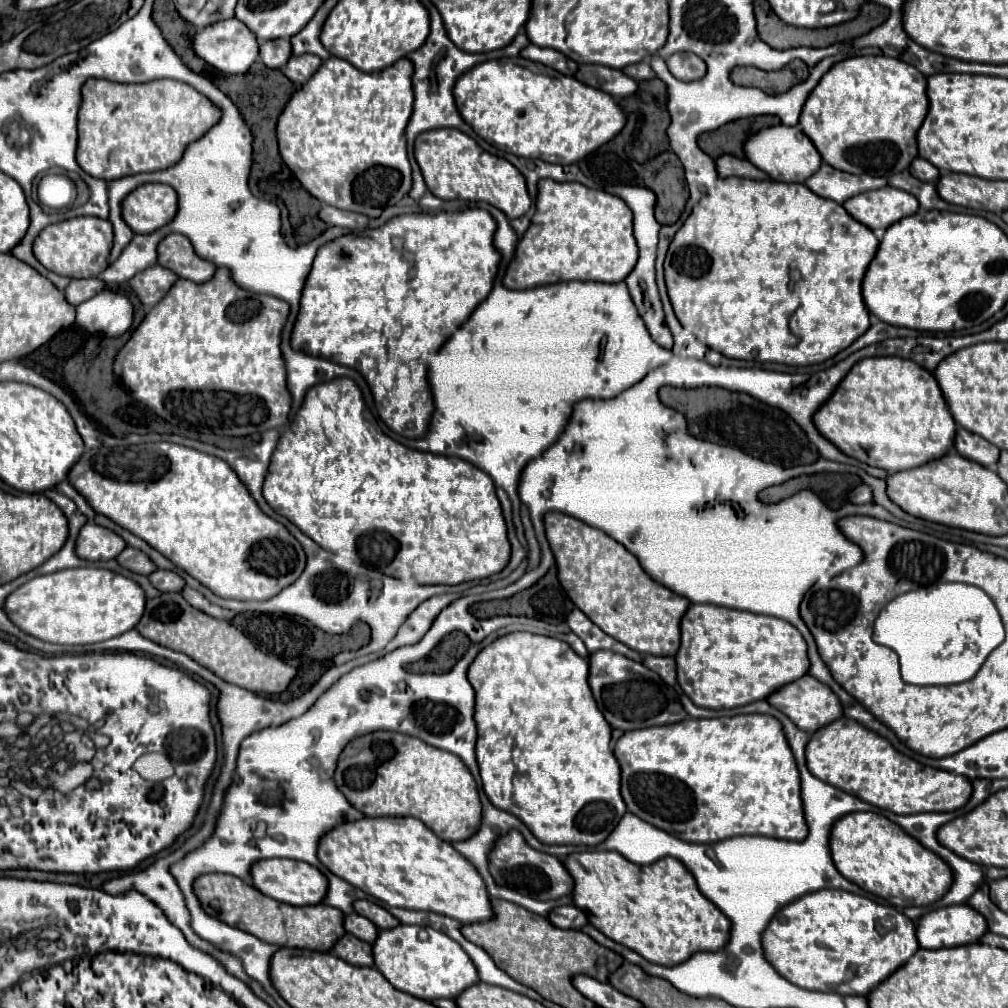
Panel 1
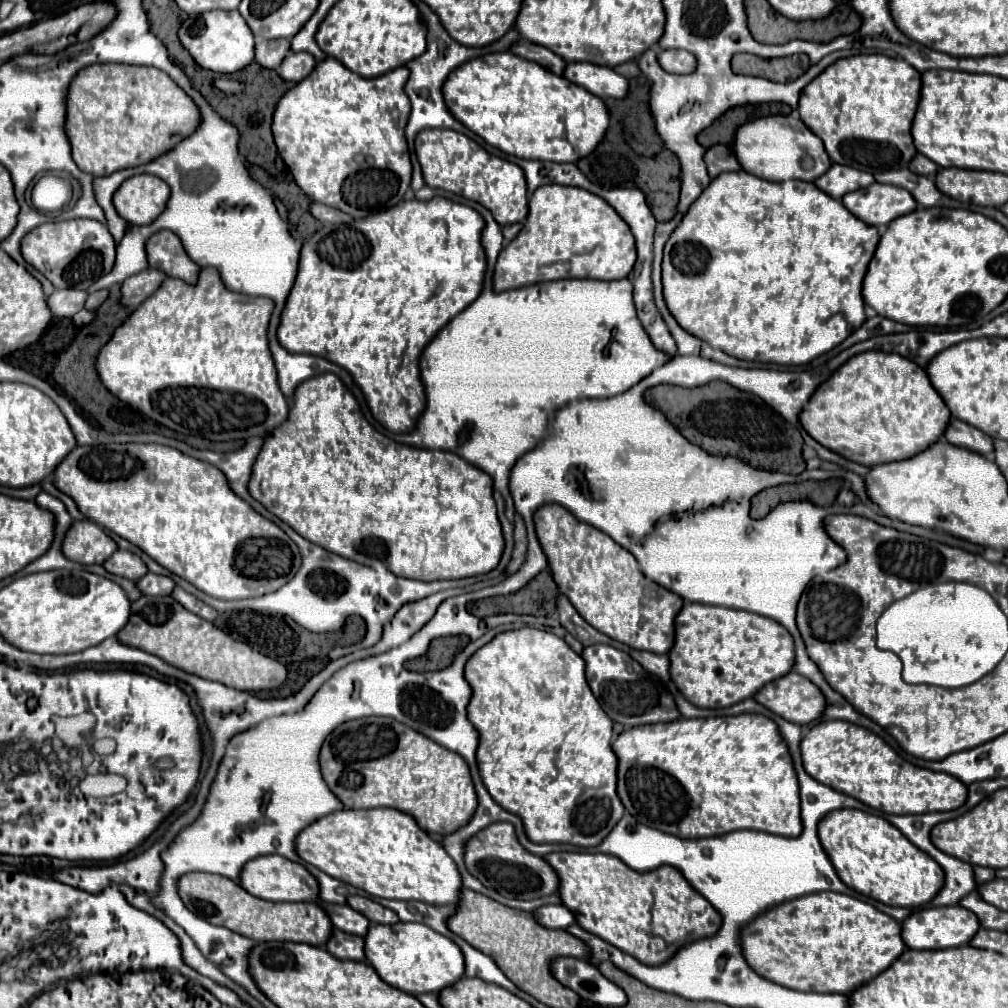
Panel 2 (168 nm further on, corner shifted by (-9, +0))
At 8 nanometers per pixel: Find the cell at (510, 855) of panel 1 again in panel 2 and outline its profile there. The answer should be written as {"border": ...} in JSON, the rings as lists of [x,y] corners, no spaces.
{"border":[[[493,823],[487,829],[479,831],[465,849],[467,871],[473,873],[485,887],[499,891],[509,899],[537,899],[559,893],[559,875],[553,867],[539,855],[525,851],[517,841],[515,829],[511,823]]]}

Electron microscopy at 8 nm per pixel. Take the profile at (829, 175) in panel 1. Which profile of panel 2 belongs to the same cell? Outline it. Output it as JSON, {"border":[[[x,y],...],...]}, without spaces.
{"border":[[[833,163],[831,169],[815,181],[815,185],[827,195],[831,195],[833,199],[841,199],[843,195],[857,191],[857,189],[865,189],[873,183],[875,183],[875,177],[871,173],[863,173],[853,167],[845,167],[837,163]]]}

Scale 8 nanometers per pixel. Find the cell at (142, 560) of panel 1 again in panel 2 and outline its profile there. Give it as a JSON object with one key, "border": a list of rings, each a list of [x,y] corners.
{"border":[[[115,551],[107,561],[107,571],[139,581],[145,575],[145,563],[131,551]]]}

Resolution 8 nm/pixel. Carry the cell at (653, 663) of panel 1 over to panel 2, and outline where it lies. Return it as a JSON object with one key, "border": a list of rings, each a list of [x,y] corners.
{"border":[[[631,651],[631,657],[635,661],[641,663],[641,667],[657,677],[661,677],[661,681],[671,681],[669,675],[669,657],[667,655],[657,655],[657,653],[649,653],[649,651]]]}

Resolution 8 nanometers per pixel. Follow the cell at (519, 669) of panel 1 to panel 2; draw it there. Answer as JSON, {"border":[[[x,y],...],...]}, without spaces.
{"border":[[[517,629],[517,631],[505,631],[499,633],[493,641],[489,641],[485,647],[481,647],[465,665],[465,679],[469,681],[473,689],[471,703],[467,707],[469,721],[479,731],[479,749],[477,749],[477,763],[481,779],[491,793],[491,797],[507,811],[519,815],[523,819],[527,837],[533,843],[571,843],[577,847],[597,847],[621,821],[625,807],[621,805],[621,799],[617,797],[617,757],[611,747],[611,735],[613,735],[613,721],[607,717],[607,713],[601,709],[599,701],[593,697],[587,681],[585,681],[585,661],[581,655],[577,655],[563,639],[559,639],[553,633],[539,631],[539,629]]]}

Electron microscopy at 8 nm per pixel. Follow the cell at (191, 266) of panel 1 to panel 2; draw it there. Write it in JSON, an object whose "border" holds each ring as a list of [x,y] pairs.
{"border":[[[159,231],[147,241],[147,259],[153,269],[161,269],[169,277],[197,283],[201,267],[187,255],[181,239],[173,231]]]}

